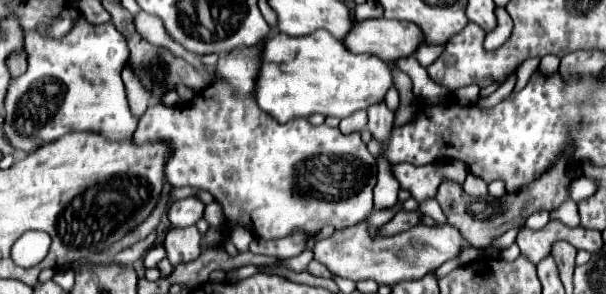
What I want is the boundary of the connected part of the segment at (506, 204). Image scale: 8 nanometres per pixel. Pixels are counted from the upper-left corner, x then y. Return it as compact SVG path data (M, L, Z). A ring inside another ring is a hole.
M561 159L561 163L557 163L557 167L553 167L553 171L549 175L543 175L537 183L533 183L533 187L525 187L525 191L519 191L517 195L509 195L505 193L503 199L493 199L491 197L471 197L467 195L461 187L457 187L457 183L441 183L439 191L437 191L437 201L445 213L445 217L449 219L449 225L459 229L461 237L471 243L473 247L485 249L495 237L503 235L509 229L521 229L525 225L525 219L537 211L553 211L557 209L563 201L569 199L569 185L571 177L567 175L567 167L565 167L565 159ZM461 195L463 195L463 205L461 205Z

